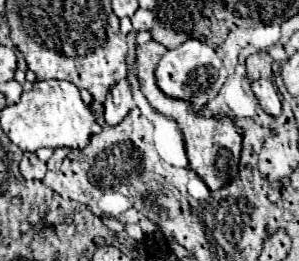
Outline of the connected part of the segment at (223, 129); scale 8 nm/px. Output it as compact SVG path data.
M154 39L136 47L136 75L140 81L140 91L144 93L144 97L148 99L154 111L172 117L180 125L180 131L186 143L188 169L192 169L208 185L210 191L218 191L238 175L238 163L240 163L240 151L242 151L242 129L228 115L206 117L206 115L200 115L200 111L196 111L190 101L164 95L162 89L156 85L156 77L154 77L154 69L164 53L166 53L166 47L156 43Z

